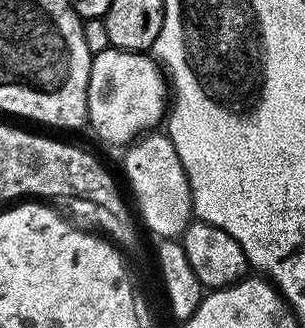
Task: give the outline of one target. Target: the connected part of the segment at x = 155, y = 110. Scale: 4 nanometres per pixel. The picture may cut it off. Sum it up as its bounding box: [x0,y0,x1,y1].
[89,49,169,144]

